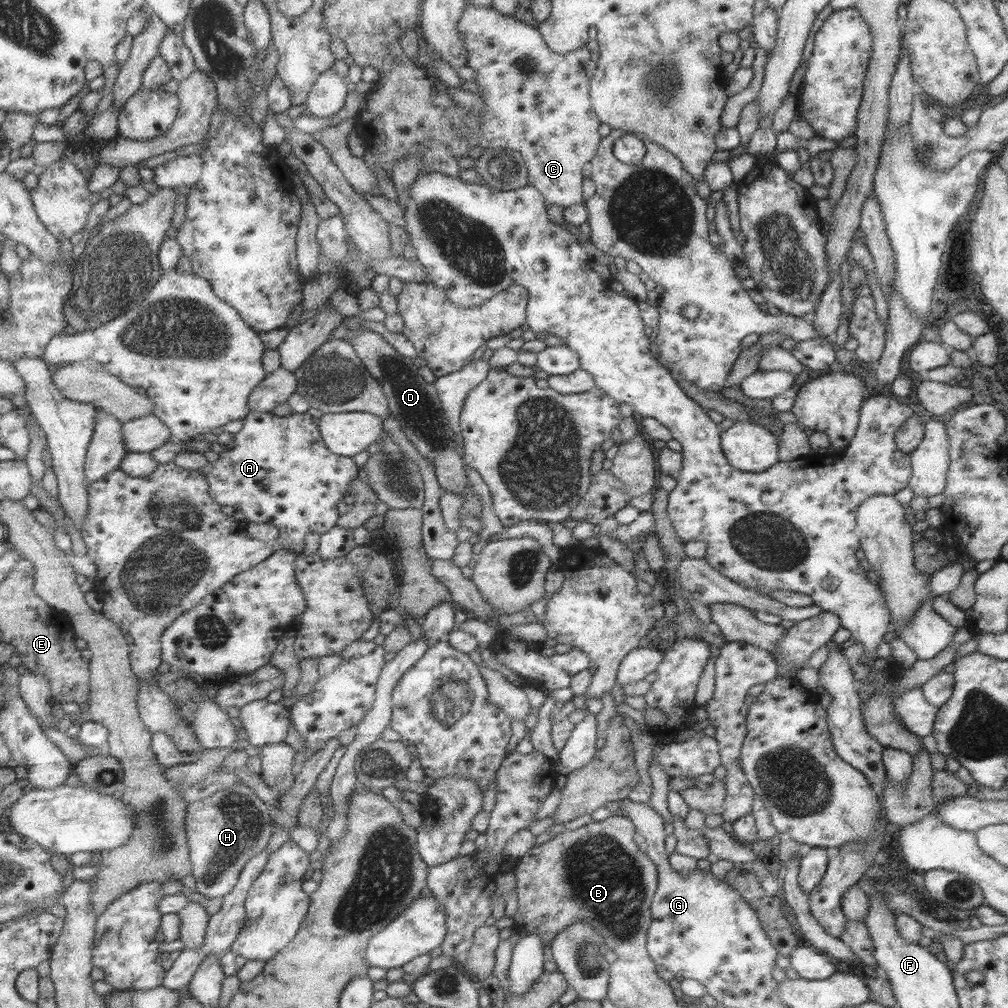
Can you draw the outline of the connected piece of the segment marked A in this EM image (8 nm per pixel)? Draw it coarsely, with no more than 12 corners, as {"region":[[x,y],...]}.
{"region":[[253,412],[201,472],[281,548],[338,525],[361,469],[317,417]]}

